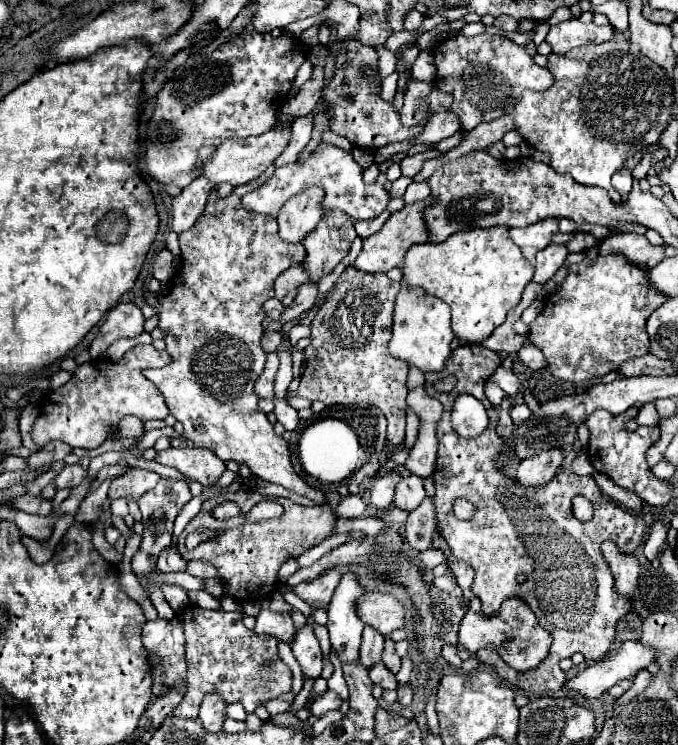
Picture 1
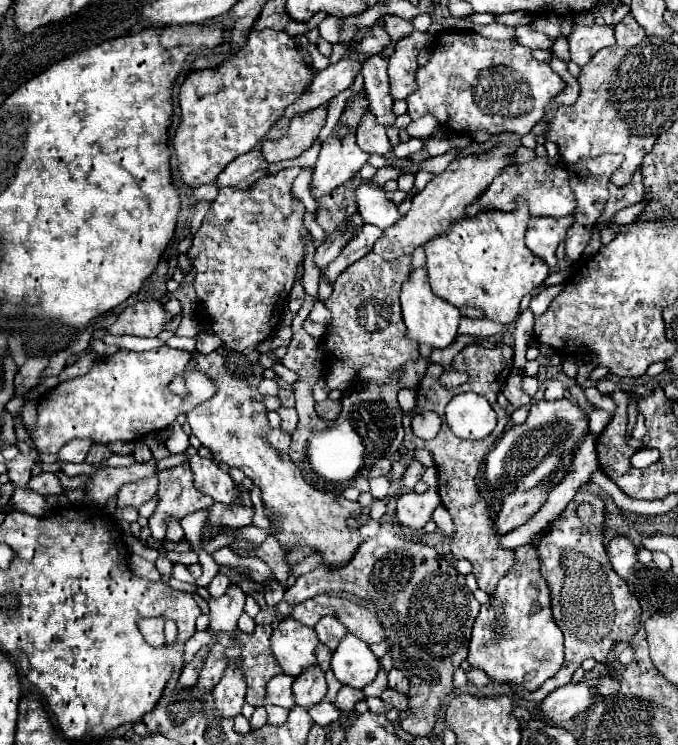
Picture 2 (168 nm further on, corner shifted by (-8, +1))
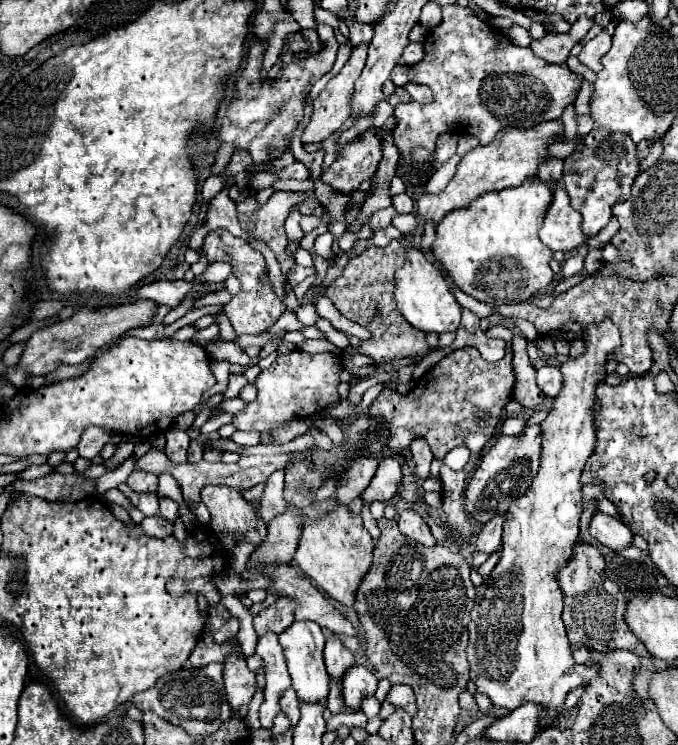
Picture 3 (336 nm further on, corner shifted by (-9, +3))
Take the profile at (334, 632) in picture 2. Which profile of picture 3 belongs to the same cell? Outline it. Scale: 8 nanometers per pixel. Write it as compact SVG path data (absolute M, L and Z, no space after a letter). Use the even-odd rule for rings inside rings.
M332 637L326 641L326 649L324 649L324 663L328 669L328 675L338 683L338 687L342 689L342 677L344 673L354 667L354 655L342 645L342 641L338 637Z

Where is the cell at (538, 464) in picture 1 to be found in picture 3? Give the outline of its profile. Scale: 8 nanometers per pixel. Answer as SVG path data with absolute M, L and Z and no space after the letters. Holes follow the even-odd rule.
M496 515L490 523L482 525L482 531L476 537L474 549L482 553L494 553L500 549L500 535L502 535L502 523L504 515Z

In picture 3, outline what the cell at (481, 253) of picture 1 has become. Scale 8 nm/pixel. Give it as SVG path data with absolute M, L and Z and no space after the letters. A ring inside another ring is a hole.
M528 181L508 191L492 191L488 195L482 195L468 207L450 211L436 225L436 241L432 245L432 253L444 265L446 277L474 299L498 305L510 301L514 303L528 301L554 281L554 273L550 269L550 259L554 253L538 237L540 225L544 221L550 203L552 203L552 189L548 183L542 181Z

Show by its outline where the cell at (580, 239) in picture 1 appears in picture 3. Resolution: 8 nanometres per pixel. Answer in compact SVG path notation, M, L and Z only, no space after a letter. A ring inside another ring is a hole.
M642 141L640 143L640 163L642 163L642 169L650 167L660 155L662 155L662 143L660 141L656 141L656 143Z

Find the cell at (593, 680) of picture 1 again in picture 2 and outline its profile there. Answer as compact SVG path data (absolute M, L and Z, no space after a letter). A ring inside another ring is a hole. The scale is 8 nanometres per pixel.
M579 681L555 689L553 693L549 693L549 697L543 699L539 707L549 719L563 723L579 713L585 713L593 705L593 699L595 687L591 685L591 681Z

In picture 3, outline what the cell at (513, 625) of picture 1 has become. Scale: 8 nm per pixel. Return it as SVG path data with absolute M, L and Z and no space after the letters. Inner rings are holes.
M606 317L598 325L588 325L584 329L582 339L586 341L586 349L580 357L568 359L560 367L562 371L562 389L554 397L554 405L544 419L542 427L542 453L540 453L540 469L532 479L528 491L514 499L508 507L504 533L502 533L502 553L500 561L492 569L492 573L484 579L484 583L476 589L478 595L474 599L472 621L468 625L468 663L470 663L470 677L476 689L496 705L506 711L514 711L520 705L536 703L544 711L540 713L540 721L544 727L552 727L562 711L562 703L566 695L576 689L578 685L586 685L596 677L596 669L588 669L578 665L570 651L570 641L566 635L566 627L562 623L562 589L558 585L558 571L568 565L572 557L572 549L578 541L578 521L582 513L582 485L580 473L586 459L596 449L596 429L592 421L594 409L594 391L598 383L602 383L606 373L608 355L612 355L620 347L620 331L618 327Z

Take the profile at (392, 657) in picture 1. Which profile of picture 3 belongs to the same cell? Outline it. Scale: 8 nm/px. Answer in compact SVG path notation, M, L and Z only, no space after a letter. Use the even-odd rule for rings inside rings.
M394 685L388 693L388 703L392 703L394 707L400 707L404 709L410 717L416 715L416 699L412 695L412 689L410 687L404 687L404 685Z

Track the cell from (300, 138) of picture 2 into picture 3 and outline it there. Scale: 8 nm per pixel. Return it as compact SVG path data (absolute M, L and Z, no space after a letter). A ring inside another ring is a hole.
M358 45L352 49L350 53L350 59L346 61L346 65L340 69L340 73L336 77L330 79L330 85L326 85L326 89L322 89L322 93L316 97L314 101L314 115L312 115L312 121L308 123L306 131L304 131L304 137L302 141L304 143L322 143L326 141L332 133L336 133L342 123L350 117L352 113L352 107L350 107L350 97L352 97L352 91L354 91L354 81L360 77L362 69L364 69L364 63L366 63L366 57L368 57L368 45Z

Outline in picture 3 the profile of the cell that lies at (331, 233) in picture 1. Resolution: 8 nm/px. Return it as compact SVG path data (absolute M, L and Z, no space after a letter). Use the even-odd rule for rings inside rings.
M382 129L364 131L358 139L344 145L340 159L336 159L322 175L322 181L342 193L352 193L358 185L378 169L382 159Z

